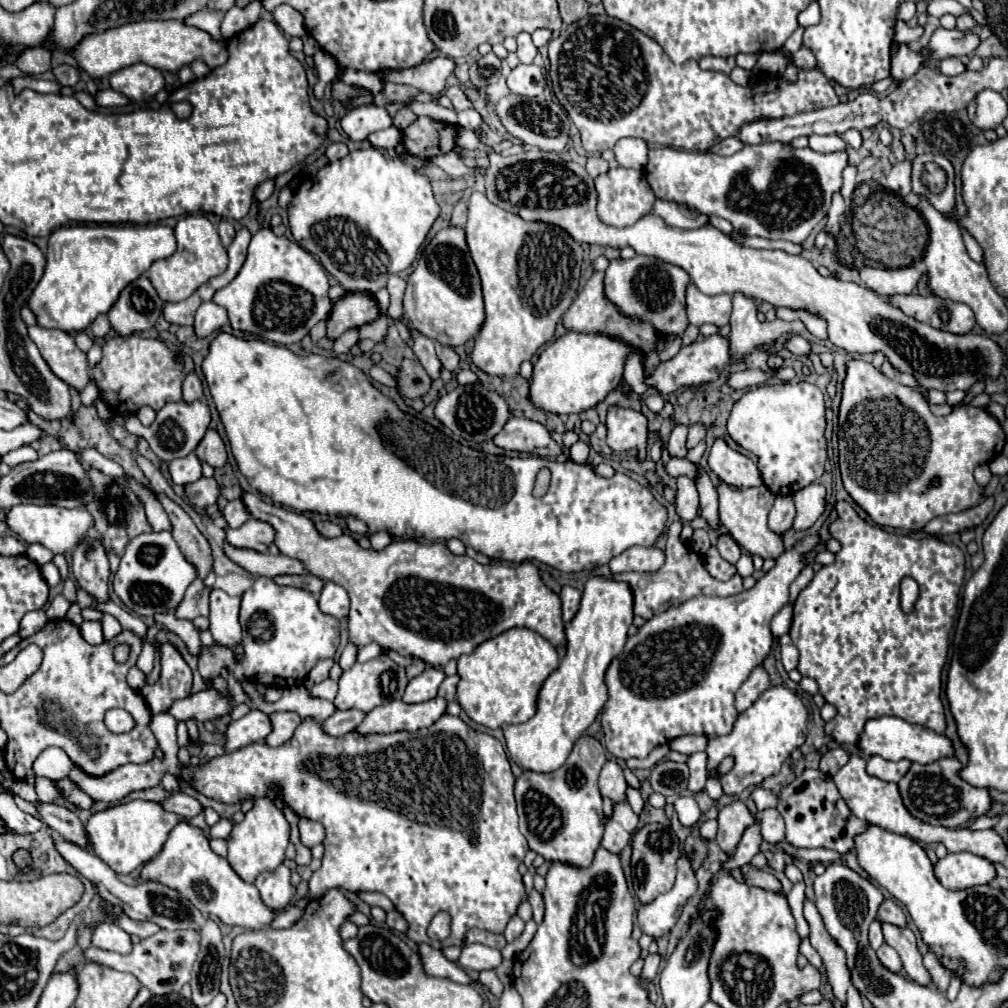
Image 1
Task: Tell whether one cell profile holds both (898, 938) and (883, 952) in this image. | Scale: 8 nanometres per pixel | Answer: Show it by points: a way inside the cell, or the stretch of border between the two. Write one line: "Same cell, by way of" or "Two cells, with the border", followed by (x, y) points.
Two cells, with the border (885, 942), (894, 947), (898, 955), (900, 955), (903, 963), (903, 973)

